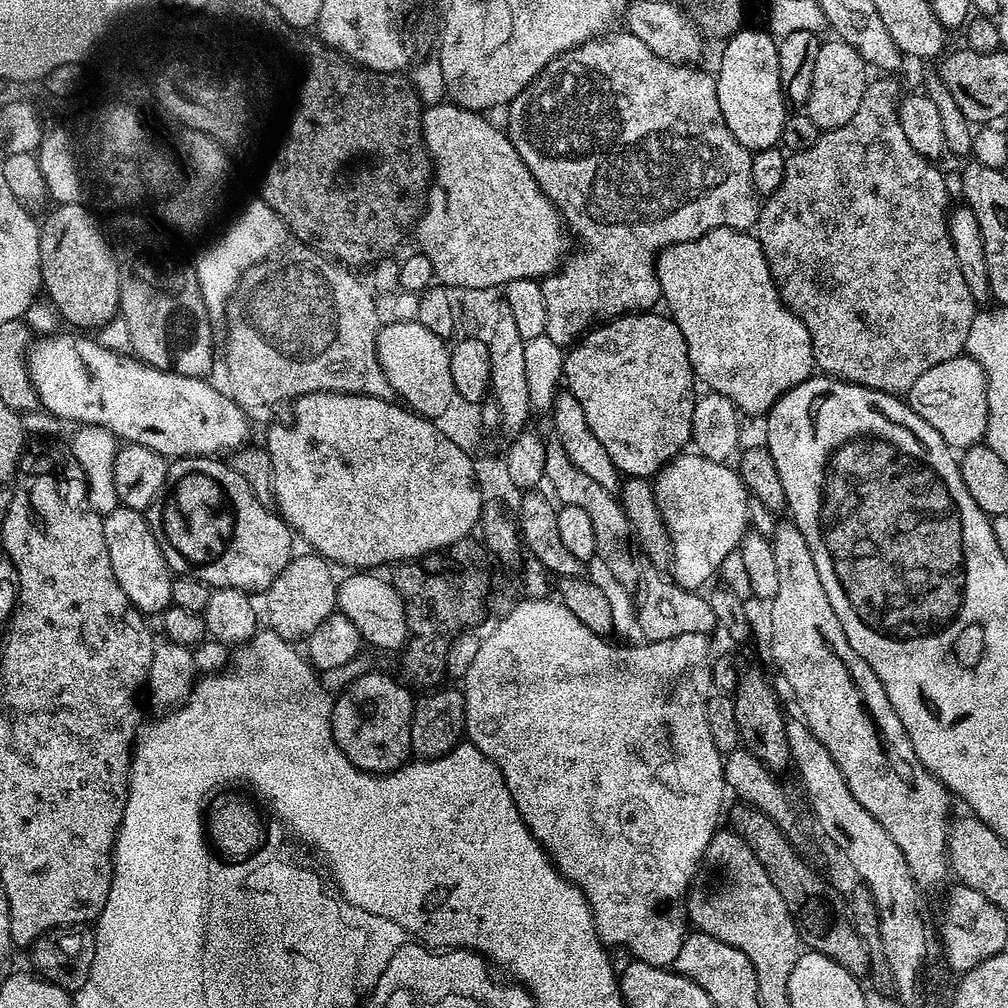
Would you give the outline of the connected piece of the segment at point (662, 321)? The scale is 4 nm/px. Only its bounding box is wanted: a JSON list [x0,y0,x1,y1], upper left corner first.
[562,310,696,477]

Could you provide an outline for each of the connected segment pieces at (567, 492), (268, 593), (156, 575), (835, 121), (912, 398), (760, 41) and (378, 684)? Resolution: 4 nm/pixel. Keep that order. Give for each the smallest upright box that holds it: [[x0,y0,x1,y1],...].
[[543,439,636,583],[263,554,337,641],[103,506,174,614],[806,39,870,130],[906,354,988,450],[715,27,786,150],[332,670,414,774]]

